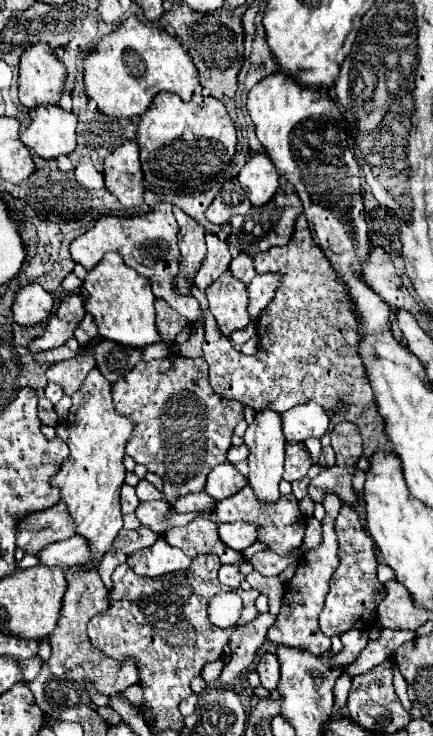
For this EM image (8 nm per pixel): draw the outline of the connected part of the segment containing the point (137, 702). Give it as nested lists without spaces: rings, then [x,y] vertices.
[[[135,683],[135,685],[131,685],[131,687],[127,687],[125,691],[123,691],[123,695],[129,699],[129,703],[131,705],[135,705],[135,707],[141,707],[141,703],[143,703],[143,691],[141,691],[141,687]]]

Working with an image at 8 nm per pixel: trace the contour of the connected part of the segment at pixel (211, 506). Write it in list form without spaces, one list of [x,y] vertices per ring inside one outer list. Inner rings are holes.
[[[205,491],[201,493],[191,493],[173,505],[177,513],[213,513],[215,511],[215,499],[211,499]]]

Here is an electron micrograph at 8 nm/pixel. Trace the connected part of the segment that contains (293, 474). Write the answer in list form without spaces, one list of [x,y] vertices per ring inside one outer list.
[[[287,441],[283,479],[285,481],[303,479],[303,477],[307,477],[307,471],[311,469],[311,465],[313,465],[313,459],[311,459],[311,453],[305,447],[305,443],[301,443],[301,441]]]

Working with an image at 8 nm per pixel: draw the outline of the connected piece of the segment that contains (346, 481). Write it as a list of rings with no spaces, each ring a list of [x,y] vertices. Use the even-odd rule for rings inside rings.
[[[341,421],[335,425],[335,429],[329,433],[331,445],[335,451],[335,465],[323,469],[315,479],[309,483],[309,497],[315,503],[321,503],[321,499],[333,491],[339,495],[343,505],[355,507],[357,505],[357,493],[353,493],[351,479],[357,471],[357,459],[363,451],[363,439],[357,431],[357,425],[349,421]]]

